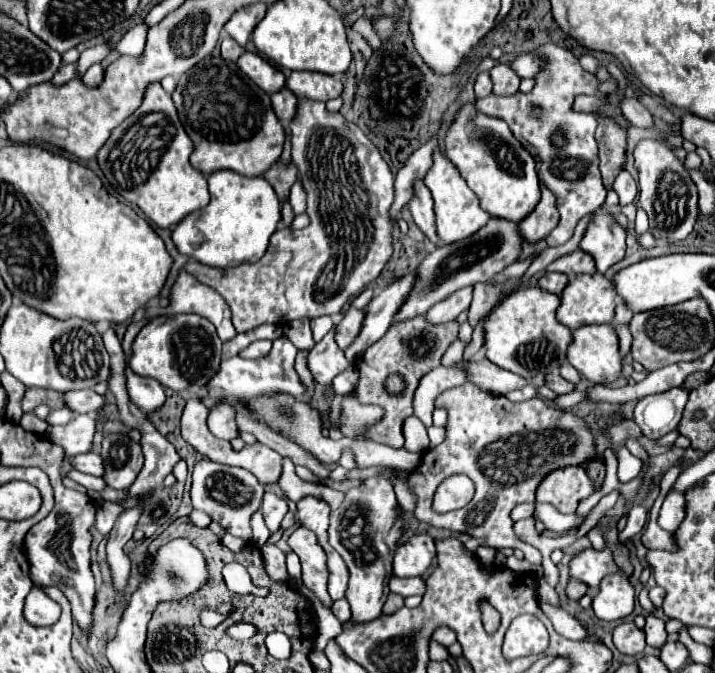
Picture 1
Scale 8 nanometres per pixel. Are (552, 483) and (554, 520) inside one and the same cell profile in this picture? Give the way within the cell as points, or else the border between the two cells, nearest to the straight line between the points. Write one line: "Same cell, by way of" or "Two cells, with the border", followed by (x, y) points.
Two cells, with the border (536, 501), (553, 504), (553, 506), (556, 506), (557, 510), (559, 510), (559, 512), (562, 512), (563, 514), (575, 513)

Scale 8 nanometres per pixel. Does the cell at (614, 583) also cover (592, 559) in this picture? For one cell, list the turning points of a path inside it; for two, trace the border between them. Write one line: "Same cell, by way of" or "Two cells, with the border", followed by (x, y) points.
Two cells, with the border (593, 596), (596, 595), (596, 593), (598, 593), (601, 580), (605, 578), (605, 576), (608, 576), (610, 573), (618, 572), (619, 569)

